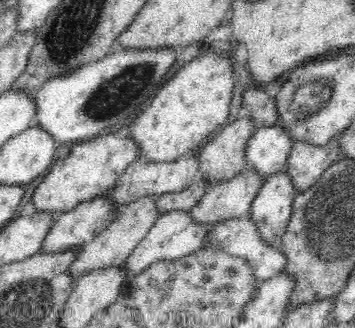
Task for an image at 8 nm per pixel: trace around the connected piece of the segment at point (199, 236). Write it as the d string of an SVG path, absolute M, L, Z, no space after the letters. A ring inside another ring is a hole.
M170 211L164 213L154 222L154 225L146 232L146 235L134 246L134 249L128 254L123 263L125 283L133 281L144 271L148 271L154 264L160 264L160 261L177 261L192 255L192 253L201 249L201 243L210 228L196 225L191 221L188 211Z

